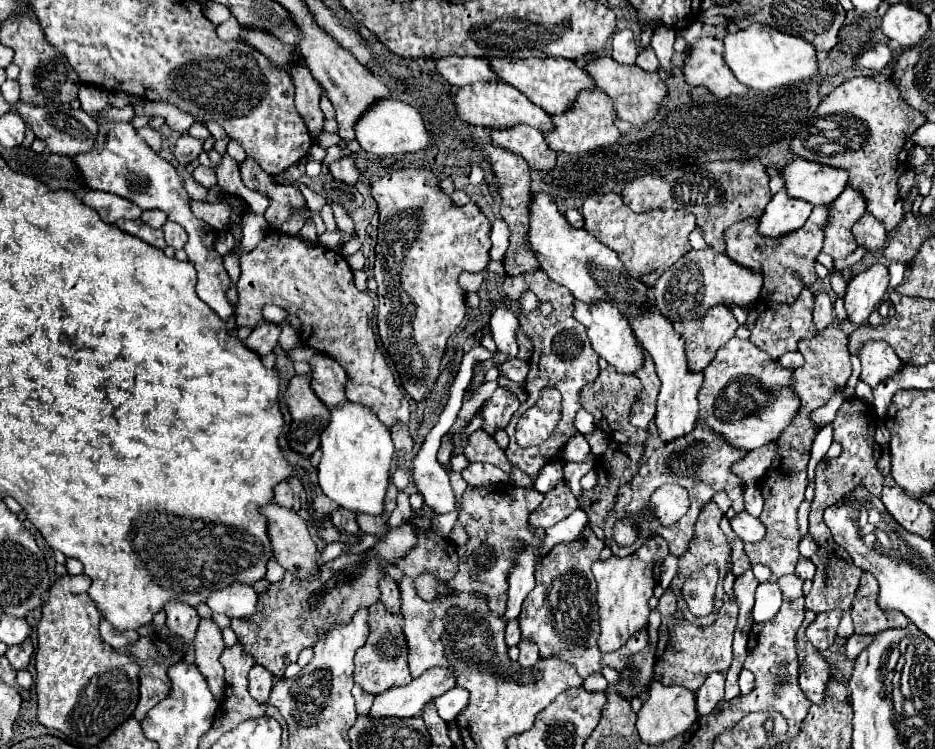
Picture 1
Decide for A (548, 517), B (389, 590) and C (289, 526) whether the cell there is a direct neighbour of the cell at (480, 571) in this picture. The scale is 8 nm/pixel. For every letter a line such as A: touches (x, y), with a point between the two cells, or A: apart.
A: touches (534, 509)
B: apart
C: apart

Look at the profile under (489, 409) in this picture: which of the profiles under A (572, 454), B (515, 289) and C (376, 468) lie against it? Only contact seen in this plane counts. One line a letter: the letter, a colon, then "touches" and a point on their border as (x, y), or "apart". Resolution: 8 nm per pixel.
A: apart
B: touches (508, 422)
C: apart

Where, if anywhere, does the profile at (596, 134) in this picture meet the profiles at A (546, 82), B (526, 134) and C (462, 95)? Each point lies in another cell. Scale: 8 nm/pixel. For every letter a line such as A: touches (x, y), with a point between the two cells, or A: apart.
A: touches (572, 101)
B: touches (547, 143)
C: touches (552, 123)

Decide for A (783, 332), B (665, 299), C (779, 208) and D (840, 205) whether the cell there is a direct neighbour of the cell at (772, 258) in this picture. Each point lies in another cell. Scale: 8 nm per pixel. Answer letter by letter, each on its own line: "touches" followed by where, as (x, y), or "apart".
A: touches (785, 303)
B: touches (748, 269)
C: touches (783, 235)
D: touches (825, 227)

